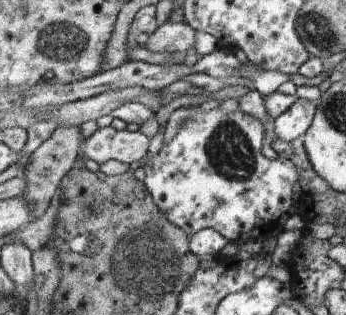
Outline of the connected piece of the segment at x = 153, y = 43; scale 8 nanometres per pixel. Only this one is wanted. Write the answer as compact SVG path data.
M168 20L148 39L146 48L154 53L196 50L196 32L186 21L176 23Z

